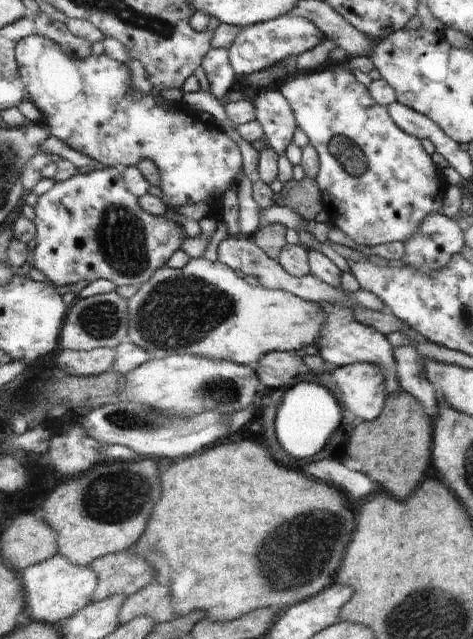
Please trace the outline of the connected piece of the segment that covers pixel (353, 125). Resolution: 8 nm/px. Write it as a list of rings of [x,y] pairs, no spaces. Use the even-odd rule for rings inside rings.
[[[328,63],[320,69],[306,71],[304,73],[296,73],[279,86],[279,91],[287,98],[288,104],[290,104],[292,112],[294,113],[297,127],[300,128],[300,130],[304,130],[306,136],[309,138],[309,144],[312,145],[318,153],[319,171],[314,180],[316,181],[318,188],[321,190],[323,210],[325,210],[329,215],[330,222],[352,238],[355,241],[354,244],[359,243],[372,246],[392,242],[394,240],[403,241],[406,237],[411,236],[416,232],[416,230],[418,230],[419,224],[424,220],[424,217],[427,217],[427,214],[438,213],[440,211],[440,208],[442,208],[442,192],[444,192],[444,188],[450,187],[446,177],[442,176],[442,170],[441,173],[438,174],[438,170],[436,170],[436,166],[434,166],[432,158],[430,158],[430,156],[424,152],[424,148],[420,146],[420,140],[418,140],[418,137],[409,135],[407,131],[402,130],[402,128],[393,121],[387,106],[377,103],[375,99],[372,98],[372,94],[369,93],[367,87],[358,81],[358,79],[349,70],[349,67],[344,65],[344,63],[340,63],[339,65]],[[336,134],[344,134],[344,136],[348,136],[352,142],[356,142],[362,150],[370,150],[370,152],[366,152],[366,156],[368,156],[368,160],[370,160],[370,166],[366,168],[366,172],[364,172],[362,176],[354,178],[354,176],[346,174],[346,170],[340,166],[340,162],[338,162],[338,160],[328,152],[328,142],[330,142],[330,140],[332,140],[332,136],[336,136]]]

